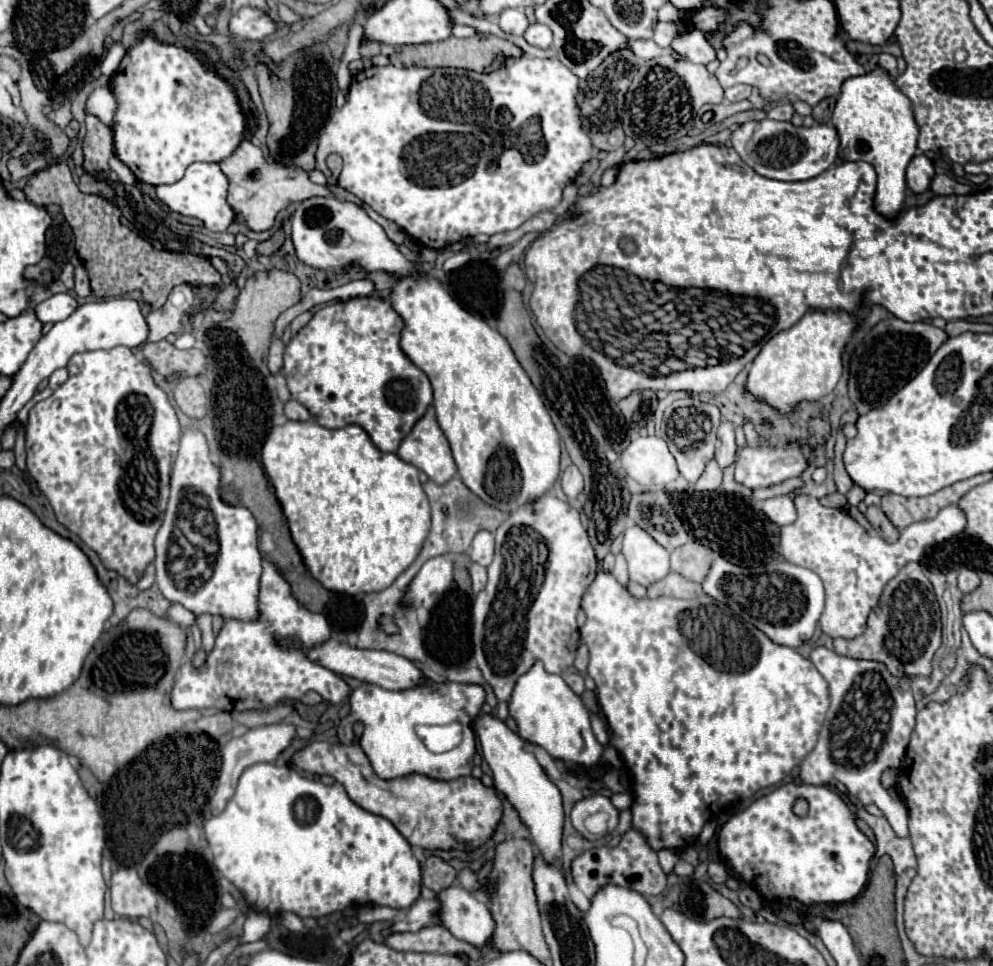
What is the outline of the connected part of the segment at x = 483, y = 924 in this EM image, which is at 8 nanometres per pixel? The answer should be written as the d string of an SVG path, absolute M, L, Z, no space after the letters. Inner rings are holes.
M449 886L447 890L439 892L439 900L443 902L441 924L447 926L455 938L477 948L491 942L495 920L485 904L475 900L461 886Z

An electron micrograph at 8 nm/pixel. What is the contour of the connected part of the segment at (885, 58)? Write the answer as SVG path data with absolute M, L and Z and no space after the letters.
M881 53L879 55L878 64L887 72L891 79L895 79L898 69L897 69L897 59L888 54Z

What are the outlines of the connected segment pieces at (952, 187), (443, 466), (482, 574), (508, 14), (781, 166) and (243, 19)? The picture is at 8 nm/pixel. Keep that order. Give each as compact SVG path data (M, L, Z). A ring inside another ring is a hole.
M947 174L943 176L935 176L933 182L931 182L931 190L937 194L937 196L951 196L951 194L971 194L973 192L973 186L969 184L959 184L957 180L949 178Z
M433 406L401 442L397 454L407 464L423 470L435 484L447 484L457 474L449 442L437 424Z
M471 564L469 574L471 574L471 582L473 582L473 592L477 594L487 582L487 570L483 566L479 566L479 564Z
M507 8L507 10L503 10L503 14L499 16L499 28L501 28L505 34L523 36L525 30L529 28L529 20L527 20L527 16L525 16L523 10Z
M769 118L759 122L745 122L741 128L733 130L731 142L743 162L757 174L781 182L799 182L819 176L829 166L833 166L839 150L839 138L833 126L815 124L811 128L795 128L791 122L777 122Z
M245 6L239 12L235 12L229 22L229 30L235 36L247 40L265 40L277 32L277 26L279 22L275 22L267 12L251 6Z

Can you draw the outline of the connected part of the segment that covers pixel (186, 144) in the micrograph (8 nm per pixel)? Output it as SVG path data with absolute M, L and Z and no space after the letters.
M143 30L137 42L125 52L125 58L111 78L111 88L117 100L113 118L113 152L139 182L151 186L175 184L193 162L223 162L229 158L245 136L245 114L239 106L235 88L211 70L209 62L199 54L181 46L163 44L147 30Z

